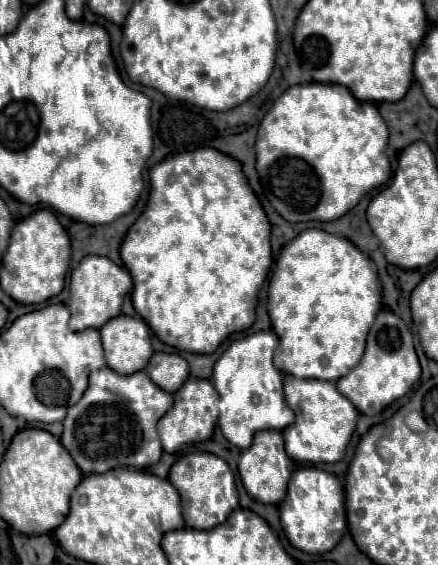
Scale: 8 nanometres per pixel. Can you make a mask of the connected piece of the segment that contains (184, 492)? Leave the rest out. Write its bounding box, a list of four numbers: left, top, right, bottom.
[168,452,238,530]

